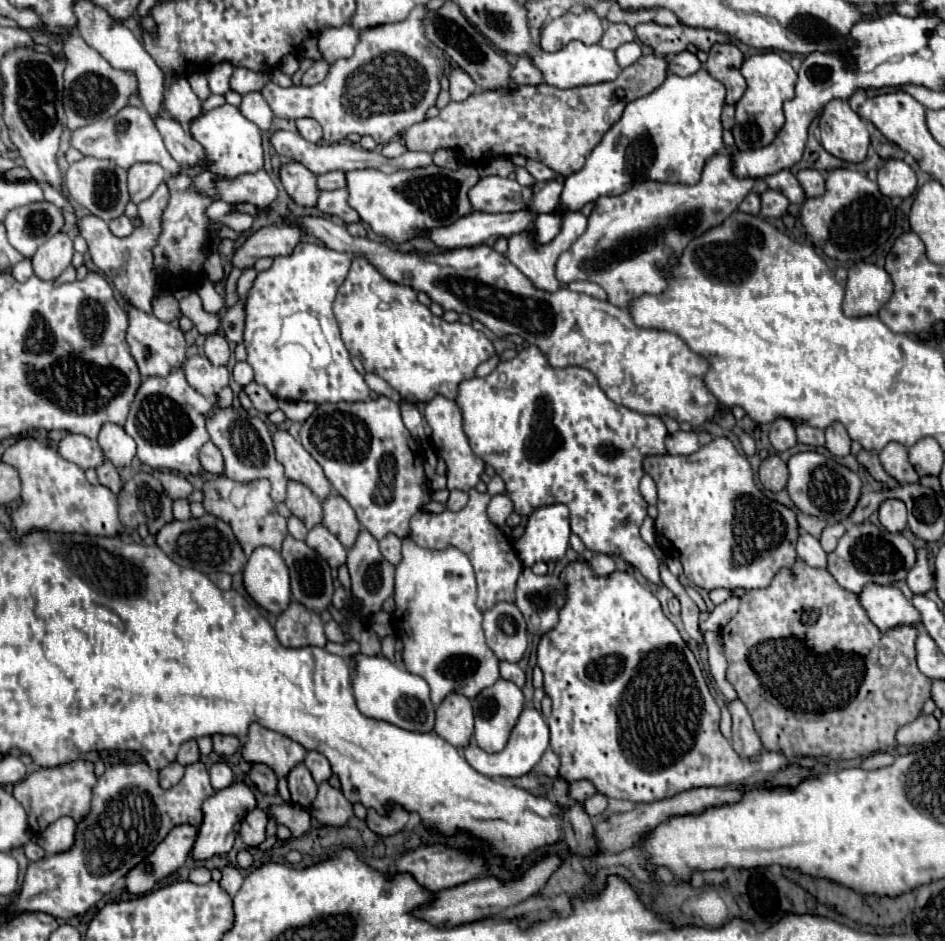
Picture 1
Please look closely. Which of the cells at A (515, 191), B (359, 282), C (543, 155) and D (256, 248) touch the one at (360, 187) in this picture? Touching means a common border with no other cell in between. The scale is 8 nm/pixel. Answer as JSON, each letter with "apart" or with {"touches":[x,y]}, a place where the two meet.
{"A":{"touches":[468,195]},"B":"apart","C":{"touches":[470,164]},"D":"apart"}

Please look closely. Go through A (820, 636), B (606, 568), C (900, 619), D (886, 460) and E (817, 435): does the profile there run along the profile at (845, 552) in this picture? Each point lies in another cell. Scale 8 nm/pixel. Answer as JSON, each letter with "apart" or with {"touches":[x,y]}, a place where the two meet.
{"A":{"touches":[839,583]},"B":"apart","C":{"touches":[875,583]},"D":"apart","E":"apart"}

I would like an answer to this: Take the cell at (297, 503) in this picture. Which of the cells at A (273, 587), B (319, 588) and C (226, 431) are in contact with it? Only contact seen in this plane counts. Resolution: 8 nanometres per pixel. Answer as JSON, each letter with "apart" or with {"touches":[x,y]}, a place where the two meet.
{"A":"apart","B":{"touches":[301,521]},"C":{"touches":[286,490]}}

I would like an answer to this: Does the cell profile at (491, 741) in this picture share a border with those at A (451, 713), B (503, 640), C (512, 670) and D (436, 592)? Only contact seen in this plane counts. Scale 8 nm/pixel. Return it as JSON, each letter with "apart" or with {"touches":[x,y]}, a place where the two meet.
{"A":{"touches":[474,721]},"B":"apart","C":{"touches":[511,681]},"D":{"touches":[484,689]}}

